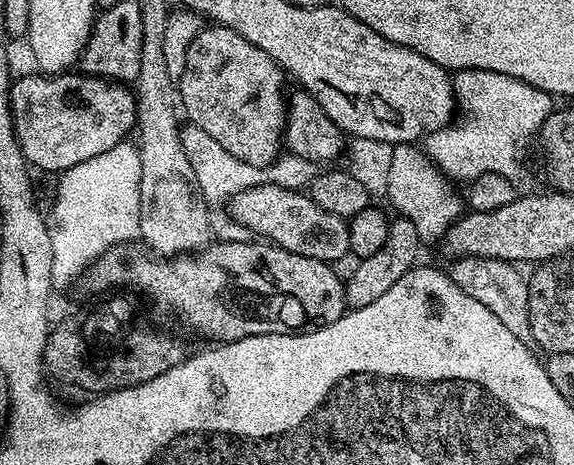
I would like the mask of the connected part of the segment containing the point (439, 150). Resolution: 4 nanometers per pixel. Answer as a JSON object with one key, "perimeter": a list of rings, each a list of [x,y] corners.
{"perimeter":[[[461,68],[454,73],[455,99],[468,112],[468,120],[456,119],[447,127],[437,130],[426,137],[425,151],[429,159],[442,170],[443,175],[452,182],[467,180],[475,182],[487,177],[490,172],[501,174],[512,182],[519,176],[519,143],[526,136],[534,137],[542,128],[553,111],[553,97],[539,88],[534,88],[529,82],[513,78],[509,74],[497,74],[489,70],[476,68]]]}

